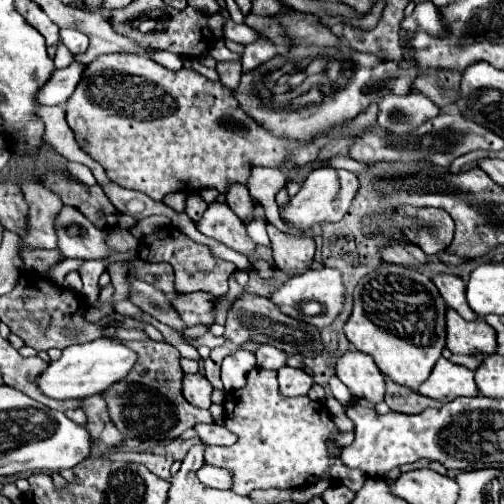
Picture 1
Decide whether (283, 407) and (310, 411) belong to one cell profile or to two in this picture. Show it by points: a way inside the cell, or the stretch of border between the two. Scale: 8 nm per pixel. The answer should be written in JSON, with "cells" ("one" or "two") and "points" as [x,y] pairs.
{"cells":"one","points":[[283,408]]}

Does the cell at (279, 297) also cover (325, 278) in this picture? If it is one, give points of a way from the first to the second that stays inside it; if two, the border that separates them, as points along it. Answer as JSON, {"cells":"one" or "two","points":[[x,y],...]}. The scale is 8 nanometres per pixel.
{"cells":"one","points":[[303,283]]}

